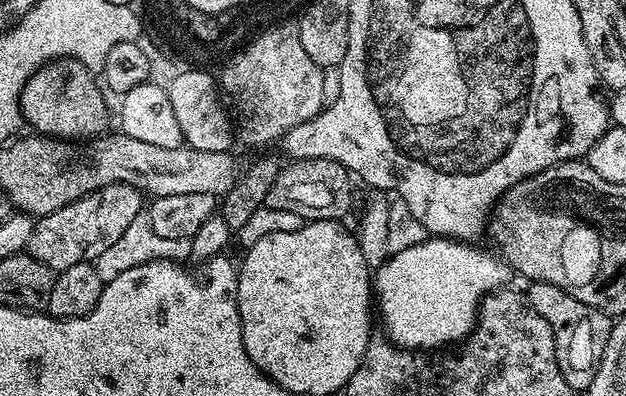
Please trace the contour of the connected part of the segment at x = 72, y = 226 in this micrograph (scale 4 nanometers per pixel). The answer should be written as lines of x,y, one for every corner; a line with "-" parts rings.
112,184
89,192
86,196
79,197
75,202
71,202
51,214
38,216
31,230
27,249
28,255
34,256
39,262
43,262
43,266
53,269
54,273
67,270
76,264
96,261
97,256
103,254
103,250
107,250
107,246
119,242
119,237
127,230
127,226
131,226
131,222
135,222
135,218
142,215
143,204
141,208
141,200
143,201
143,194
135,186

